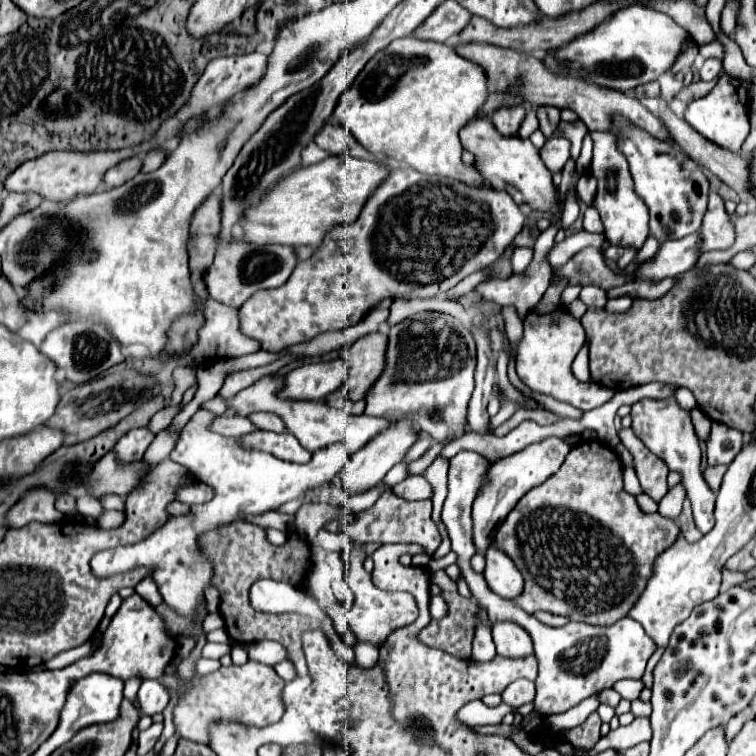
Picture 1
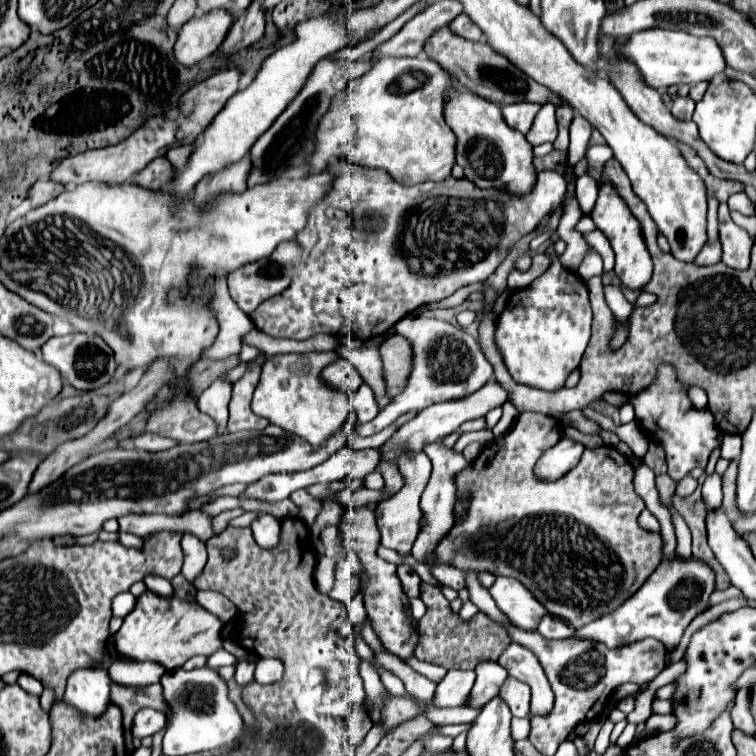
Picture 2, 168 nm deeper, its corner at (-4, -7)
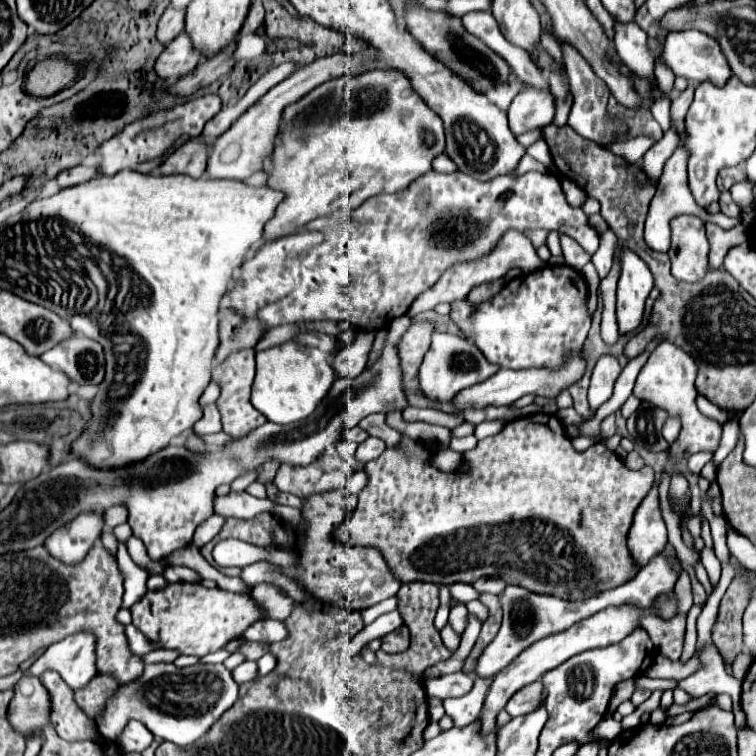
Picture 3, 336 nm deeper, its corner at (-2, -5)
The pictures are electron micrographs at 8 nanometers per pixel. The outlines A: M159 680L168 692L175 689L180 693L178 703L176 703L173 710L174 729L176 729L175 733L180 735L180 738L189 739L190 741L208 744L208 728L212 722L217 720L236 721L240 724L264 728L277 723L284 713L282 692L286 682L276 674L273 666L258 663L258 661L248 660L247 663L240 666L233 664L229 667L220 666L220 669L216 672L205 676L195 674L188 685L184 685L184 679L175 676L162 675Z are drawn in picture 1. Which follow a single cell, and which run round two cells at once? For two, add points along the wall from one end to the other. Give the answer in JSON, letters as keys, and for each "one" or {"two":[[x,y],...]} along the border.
{"A":"one"}

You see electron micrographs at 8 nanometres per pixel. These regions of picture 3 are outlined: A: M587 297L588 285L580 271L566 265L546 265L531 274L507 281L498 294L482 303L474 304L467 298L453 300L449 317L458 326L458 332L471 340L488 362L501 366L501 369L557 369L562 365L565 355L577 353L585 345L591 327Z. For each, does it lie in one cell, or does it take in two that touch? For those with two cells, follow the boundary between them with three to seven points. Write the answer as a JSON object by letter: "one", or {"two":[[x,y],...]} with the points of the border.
{"A":"one"}

